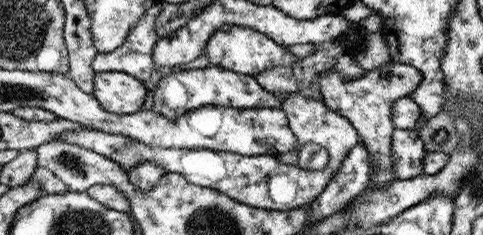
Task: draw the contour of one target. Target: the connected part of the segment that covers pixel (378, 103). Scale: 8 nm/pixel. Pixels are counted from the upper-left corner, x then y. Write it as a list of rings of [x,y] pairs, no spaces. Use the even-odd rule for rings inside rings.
[[[388,61],[377,69],[363,74],[359,79],[346,80],[335,70],[324,71],[312,87],[319,89],[323,103],[334,111],[348,118],[360,134],[360,143],[368,149],[372,171],[371,183],[365,193],[373,190],[387,190],[391,182],[398,179],[392,160],[392,133],[396,126],[392,121],[393,104],[402,97],[408,96],[422,80],[421,72],[412,65]]]

